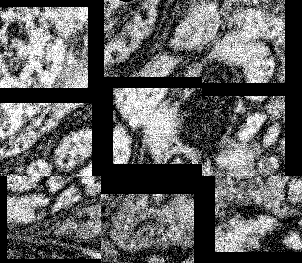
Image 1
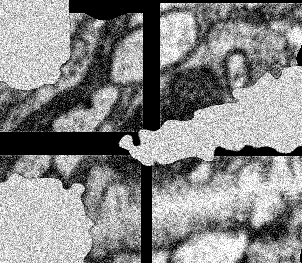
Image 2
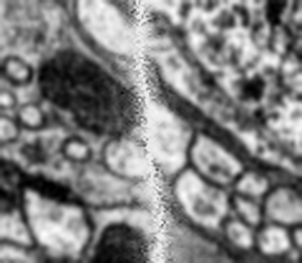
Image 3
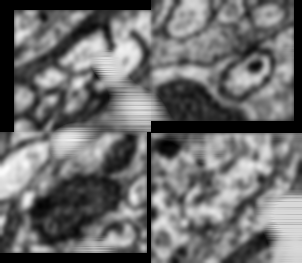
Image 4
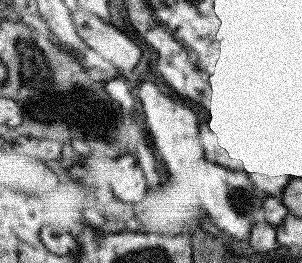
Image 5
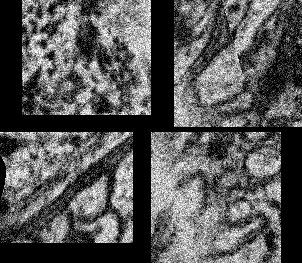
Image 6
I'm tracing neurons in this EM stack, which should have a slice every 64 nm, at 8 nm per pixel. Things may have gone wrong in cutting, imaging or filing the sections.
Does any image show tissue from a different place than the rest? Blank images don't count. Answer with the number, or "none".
none

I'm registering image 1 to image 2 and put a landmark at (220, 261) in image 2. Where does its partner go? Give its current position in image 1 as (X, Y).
(253, 238)

